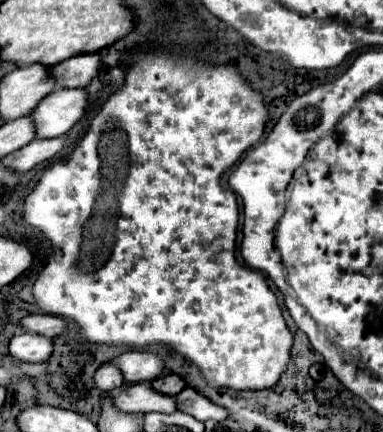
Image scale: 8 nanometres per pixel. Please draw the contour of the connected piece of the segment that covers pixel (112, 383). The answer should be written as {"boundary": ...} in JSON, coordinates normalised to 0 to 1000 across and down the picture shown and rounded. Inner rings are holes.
{"boundary":[[[274,843],[274,847],[264,847],[264,852],[248,861],[243,884],[248,884],[253,898],[264,898],[269,907],[290,907],[290,903],[321,894],[321,870],[316,870],[311,852],[295,852],[295,847]]]}

